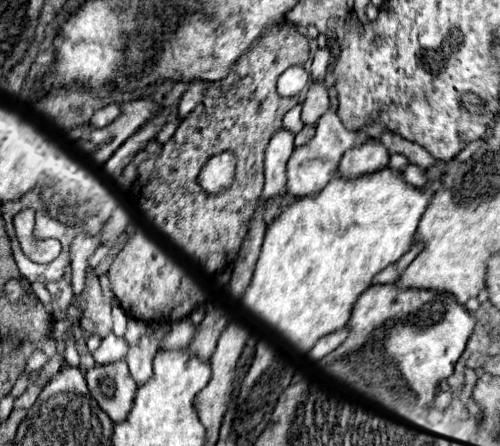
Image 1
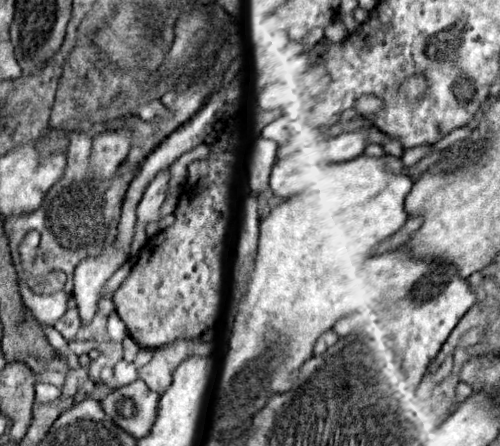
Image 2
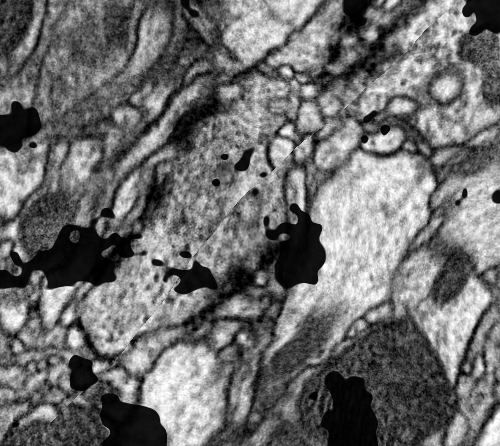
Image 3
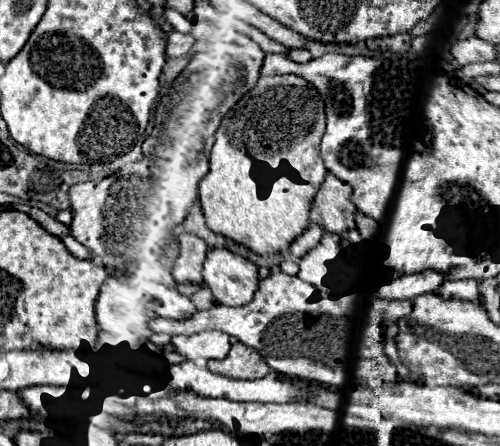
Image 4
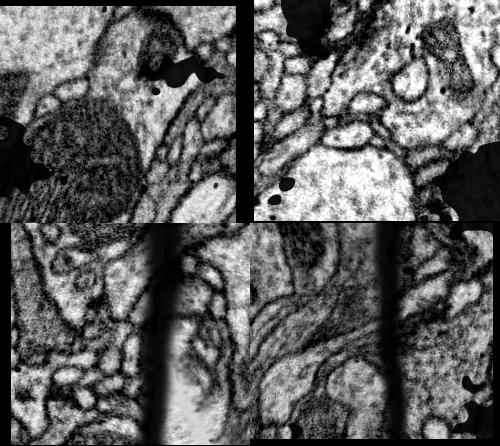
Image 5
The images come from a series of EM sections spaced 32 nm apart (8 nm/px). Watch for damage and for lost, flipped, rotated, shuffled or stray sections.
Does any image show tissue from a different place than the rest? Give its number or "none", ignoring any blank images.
4

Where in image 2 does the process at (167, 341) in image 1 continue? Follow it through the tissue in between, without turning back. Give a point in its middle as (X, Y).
(201, 349)

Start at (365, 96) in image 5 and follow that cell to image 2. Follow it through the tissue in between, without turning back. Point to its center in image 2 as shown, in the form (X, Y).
(367, 105)

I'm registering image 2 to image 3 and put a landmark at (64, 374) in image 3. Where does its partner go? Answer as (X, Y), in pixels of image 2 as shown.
(106, 369)

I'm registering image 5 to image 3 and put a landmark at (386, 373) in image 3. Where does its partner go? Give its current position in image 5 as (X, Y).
(80, 157)

